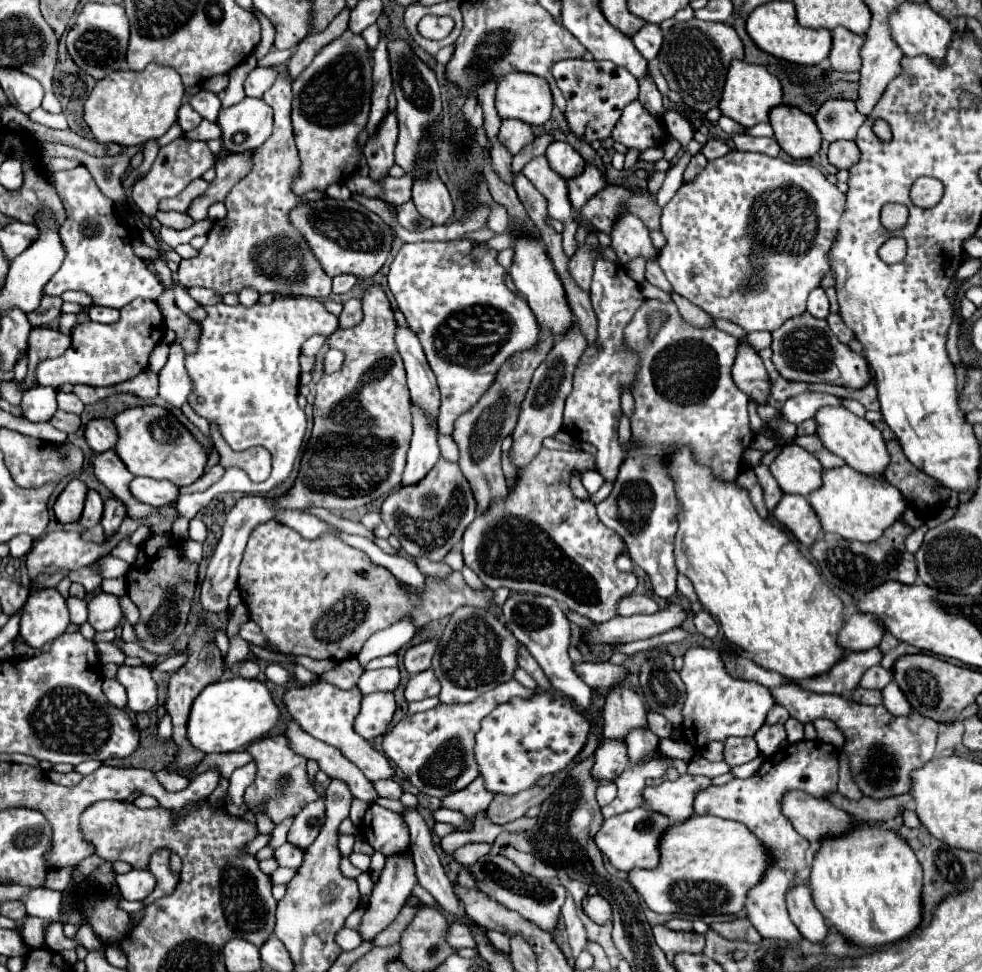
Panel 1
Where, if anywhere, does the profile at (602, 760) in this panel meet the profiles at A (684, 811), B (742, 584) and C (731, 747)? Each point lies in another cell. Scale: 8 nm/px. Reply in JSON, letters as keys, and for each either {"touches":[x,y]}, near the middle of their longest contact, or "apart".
{"A":"apart","B":"apart","C":"apart"}

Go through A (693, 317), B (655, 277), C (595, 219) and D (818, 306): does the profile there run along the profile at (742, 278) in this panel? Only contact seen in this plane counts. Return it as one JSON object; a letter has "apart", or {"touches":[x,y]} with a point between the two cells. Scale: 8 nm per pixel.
{"A":{"touches":[694,304]},"B":{"touches":[665,276]},"C":{"touches":[660,218]},"D":{"touches":[808,295]}}

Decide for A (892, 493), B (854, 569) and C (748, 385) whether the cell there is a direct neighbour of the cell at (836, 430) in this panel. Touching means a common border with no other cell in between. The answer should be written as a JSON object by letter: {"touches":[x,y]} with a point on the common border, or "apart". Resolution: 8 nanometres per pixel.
{"A":{"touches":[862,473]},"B":"apart","C":"apart"}

